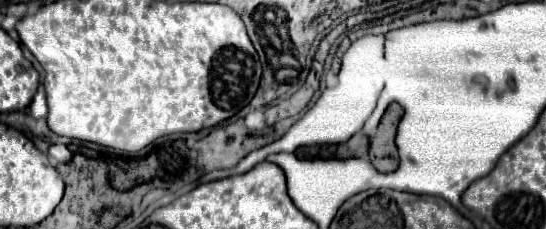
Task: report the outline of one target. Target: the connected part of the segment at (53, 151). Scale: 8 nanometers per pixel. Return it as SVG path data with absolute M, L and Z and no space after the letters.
M62 144L50 146L48 156L52 156L56 162L70 162L70 160L72 160L72 152L70 152L66 146L62 146Z

